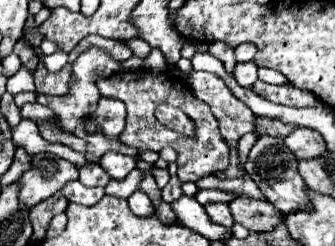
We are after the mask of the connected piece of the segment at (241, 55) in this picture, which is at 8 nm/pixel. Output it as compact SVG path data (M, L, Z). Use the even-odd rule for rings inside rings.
M244 43L236 47L235 49L235 56L237 63L241 63L247 61L247 57L249 55L255 55L256 53L256 46L252 43Z

